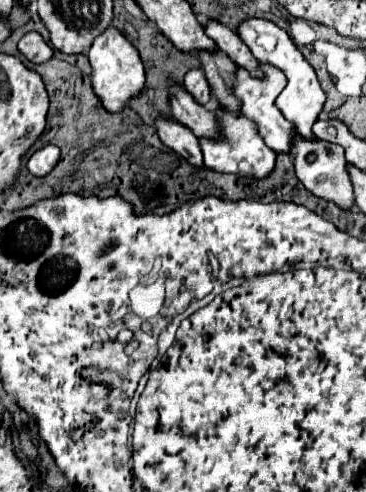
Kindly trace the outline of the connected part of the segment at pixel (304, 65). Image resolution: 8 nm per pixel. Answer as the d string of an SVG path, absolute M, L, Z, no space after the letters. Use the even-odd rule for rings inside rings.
M253 18L253 20L243 22L239 26L239 36L259 62L265 62L265 64L269 64L273 68L279 68L287 76L287 86L277 96L277 108L283 112L283 116L287 120L291 120L297 126L297 132L305 140L315 140L313 134L311 134L313 132L311 128L317 122L327 96L325 96L325 92L323 92L323 88L321 88L321 84L317 80L317 74L315 74L313 66L305 60L301 50L293 44L291 36L285 30L281 30L279 26L275 26L273 22L269 22L269 20Z

